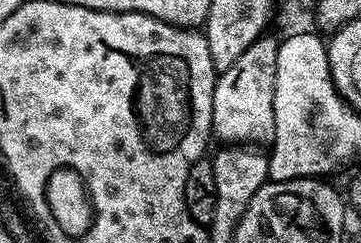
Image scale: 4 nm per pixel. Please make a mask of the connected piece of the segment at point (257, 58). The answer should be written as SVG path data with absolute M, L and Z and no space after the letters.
M263 35L231 67L220 70L217 82L213 88L213 131L212 136L221 140L221 143L229 145L248 146L250 143L261 143L257 141L272 142L275 131L275 71L279 59L278 38Z

